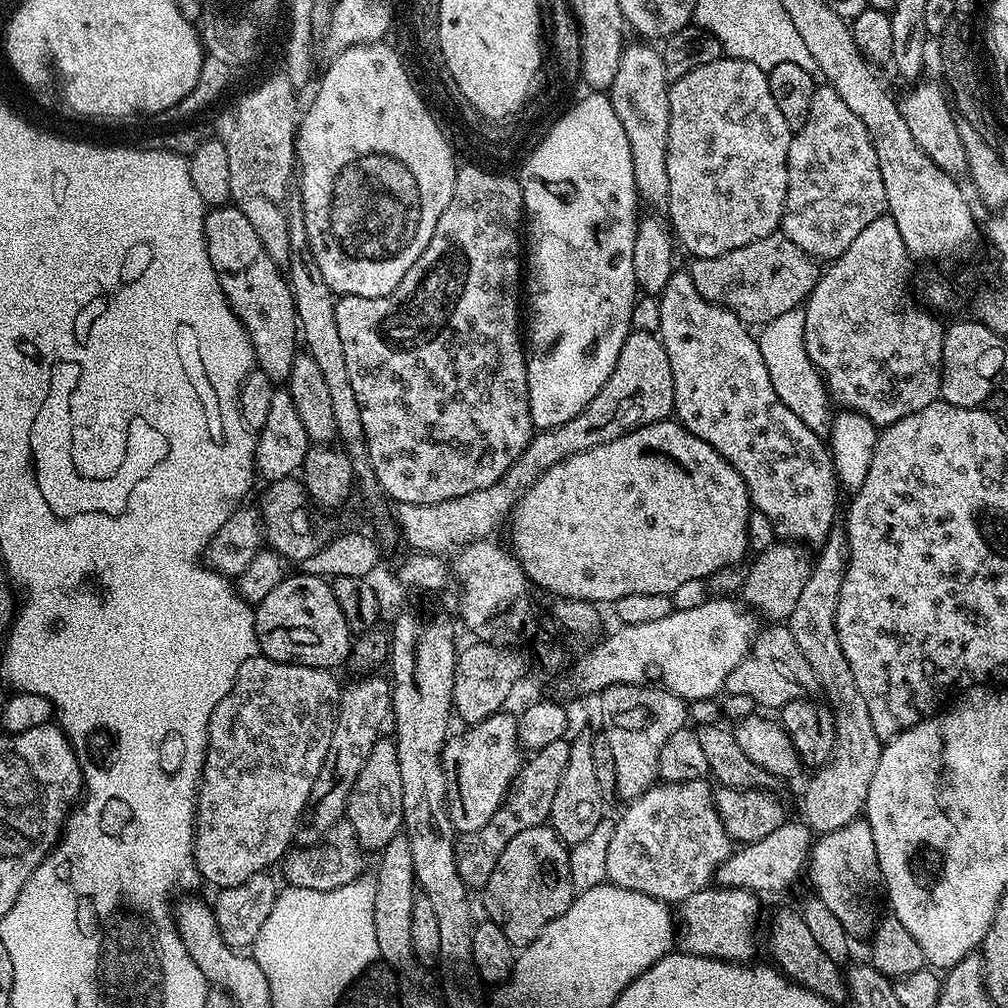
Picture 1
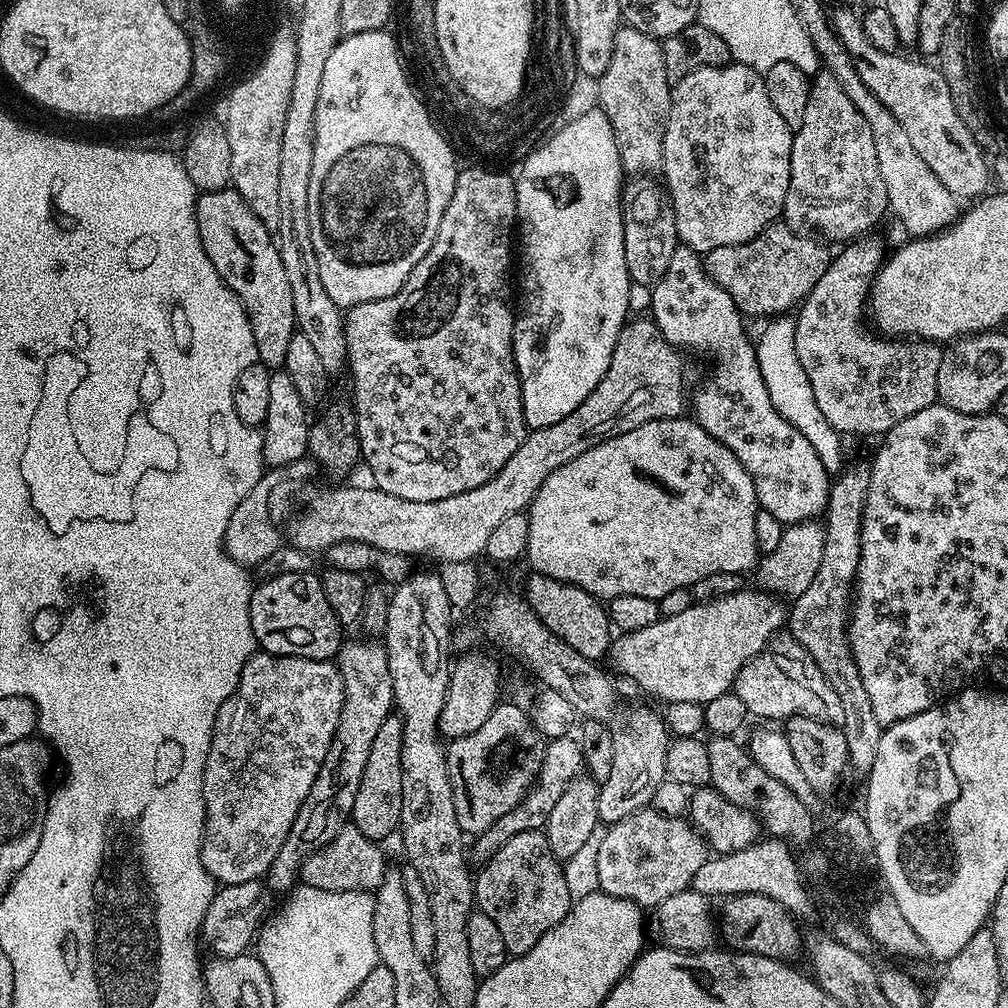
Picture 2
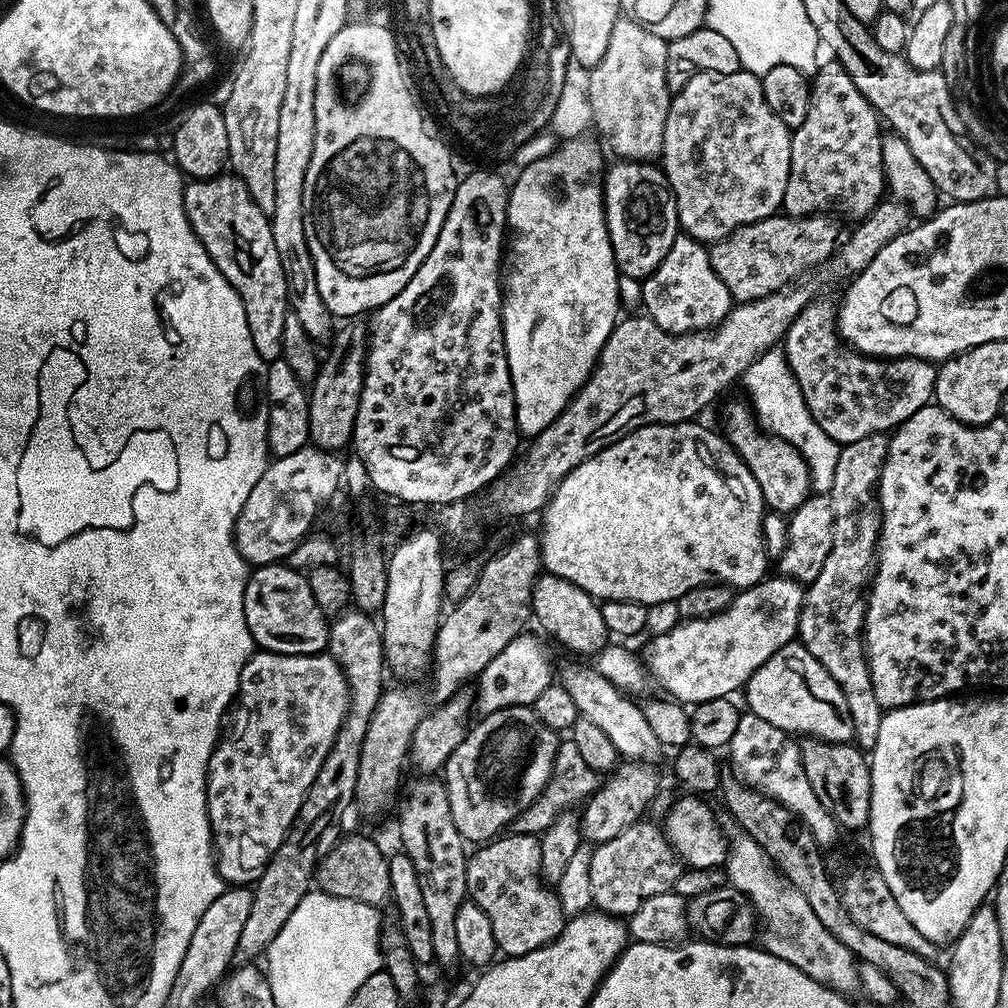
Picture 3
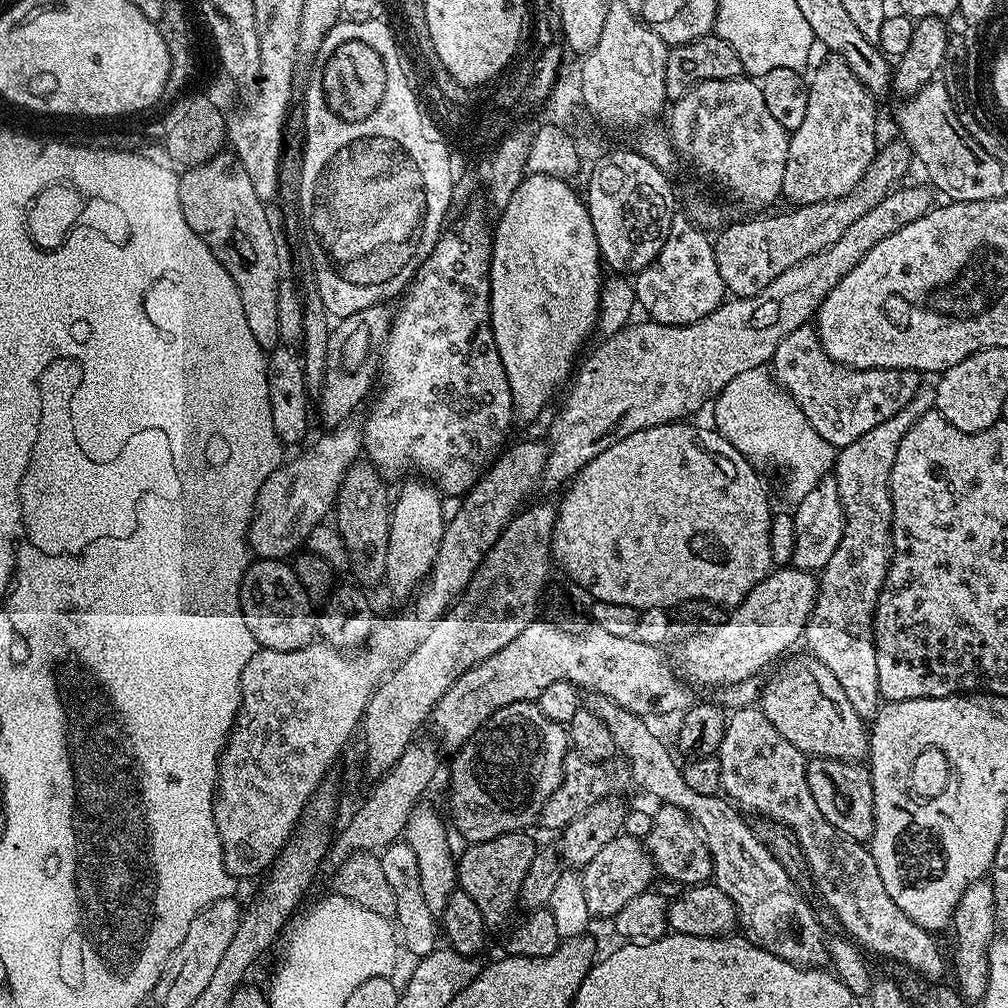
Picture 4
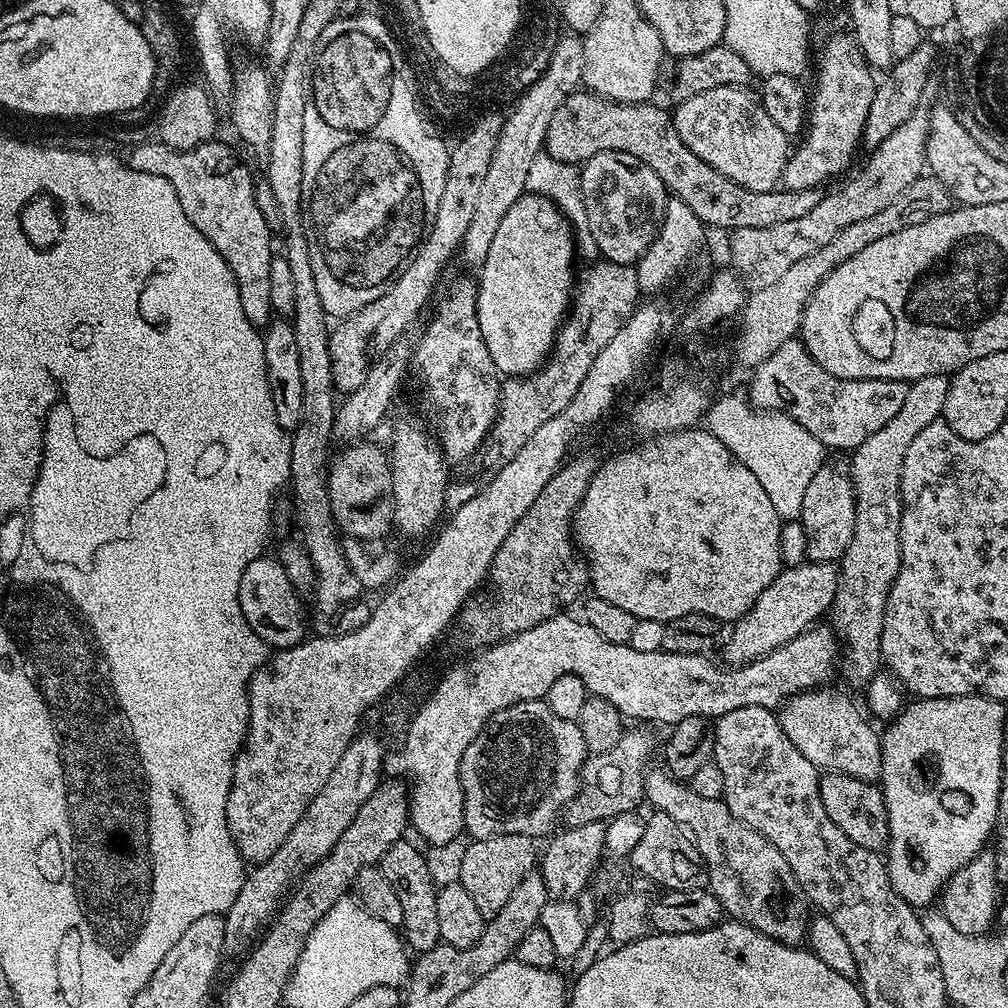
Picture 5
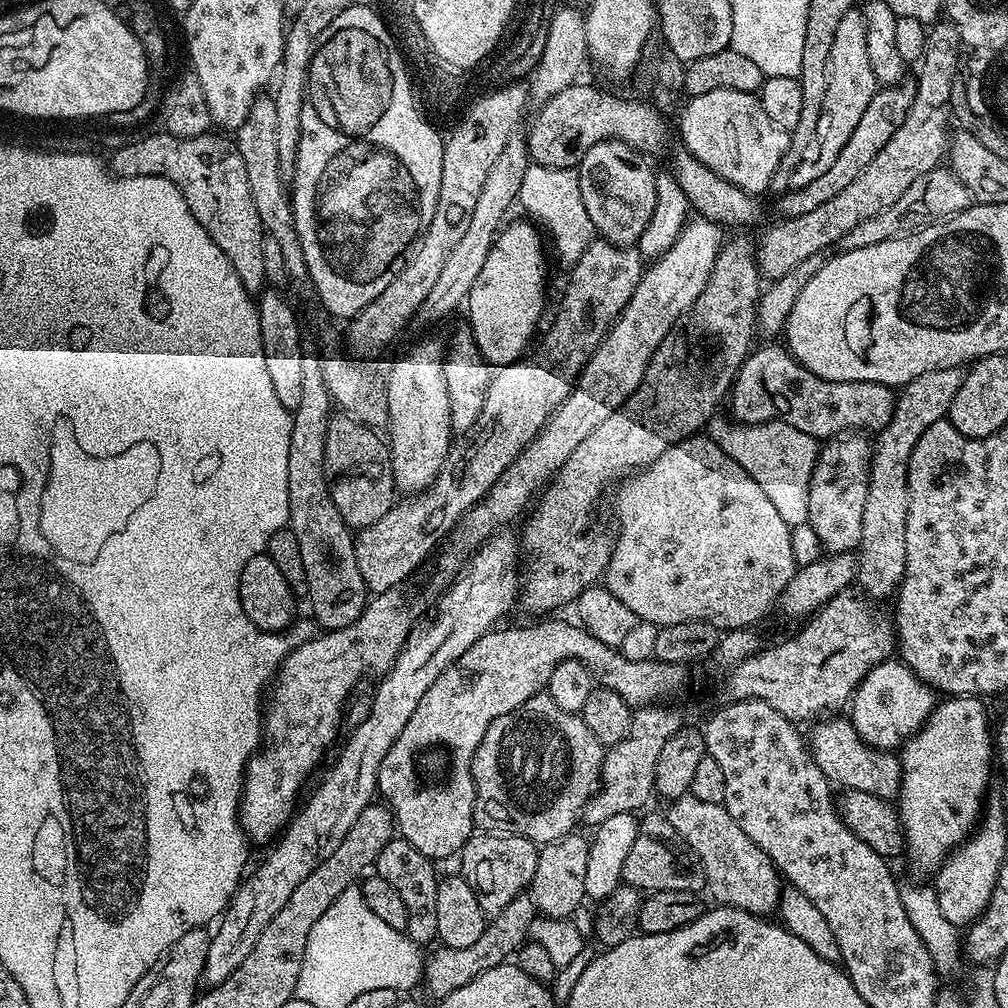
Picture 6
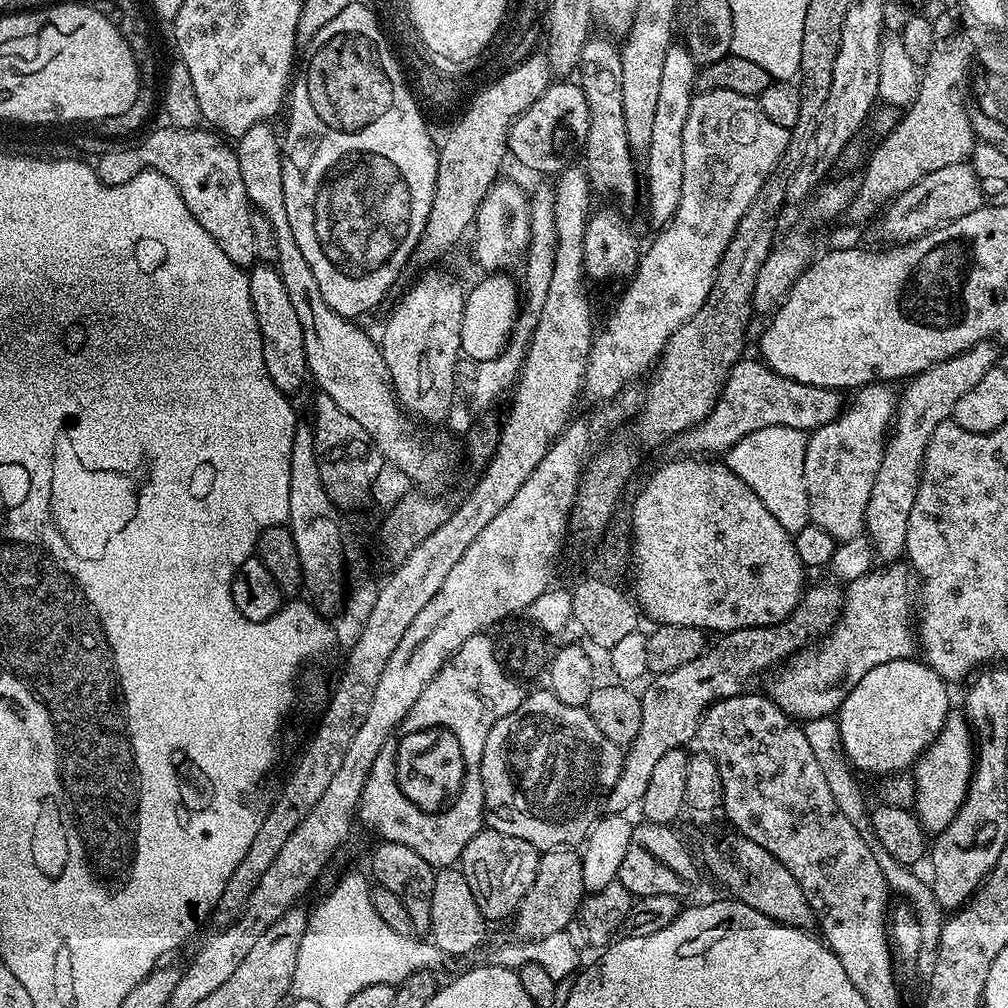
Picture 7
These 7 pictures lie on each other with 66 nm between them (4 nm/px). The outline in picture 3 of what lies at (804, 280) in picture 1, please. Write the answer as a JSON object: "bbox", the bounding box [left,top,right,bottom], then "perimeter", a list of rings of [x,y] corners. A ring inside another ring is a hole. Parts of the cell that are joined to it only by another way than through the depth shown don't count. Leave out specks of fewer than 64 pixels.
{"bbox":[708,214,842,301],"perimeter":[[[777,214],[734,230],[725,240],[715,241],[708,248],[710,266],[722,278],[733,301],[766,298],[789,284],[799,281],[812,267],[823,265],[834,255],[842,231],[828,214],[789,216]]]}

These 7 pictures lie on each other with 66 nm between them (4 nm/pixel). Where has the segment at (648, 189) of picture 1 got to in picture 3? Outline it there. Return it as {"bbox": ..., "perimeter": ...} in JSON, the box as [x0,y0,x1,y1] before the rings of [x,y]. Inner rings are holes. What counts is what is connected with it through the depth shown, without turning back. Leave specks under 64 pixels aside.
{"bbox":[590,18,673,162],"perimeter":[[[622,18],[610,33],[606,54],[602,54],[598,66],[590,69],[592,124],[620,160],[652,162],[663,153],[666,118],[673,97],[666,86],[667,49],[667,40],[650,34],[638,22]]]}

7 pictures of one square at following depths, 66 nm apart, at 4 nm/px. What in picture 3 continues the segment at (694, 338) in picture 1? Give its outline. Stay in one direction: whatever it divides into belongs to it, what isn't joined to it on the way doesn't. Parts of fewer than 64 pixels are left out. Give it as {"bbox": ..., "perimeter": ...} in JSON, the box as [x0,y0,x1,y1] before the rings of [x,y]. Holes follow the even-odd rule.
{"bbox":[639,234,813,514],"perimeter":[[[677,234],[674,238],[674,246],[666,253],[666,258],[654,270],[652,276],[648,276],[639,285],[640,296],[644,299],[643,311],[662,330],[673,332],[675,336],[681,336],[683,332],[702,332],[711,330],[728,317],[728,311],[734,307],[734,301],[730,290],[726,290],[722,278],[714,274],[714,266],[710,266],[710,254],[708,248],[701,241],[687,234]],[[743,399],[741,400],[732,400],[725,406],[722,435],[736,453],[744,459],[750,474],[754,474],[762,490],[765,505],[771,511],[791,514],[798,506],[802,506],[802,502],[807,500],[813,491],[808,464],[793,444],[765,432],[756,422],[756,413]]]}

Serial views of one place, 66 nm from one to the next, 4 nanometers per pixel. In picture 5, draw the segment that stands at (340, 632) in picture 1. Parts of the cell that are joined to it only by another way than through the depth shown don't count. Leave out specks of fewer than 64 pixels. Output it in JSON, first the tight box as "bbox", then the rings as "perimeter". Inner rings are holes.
{"bbox":[238,555,306,650],"perimeter":[[[262,555],[254,562],[250,562],[250,566],[246,566],[246,571],[242,574],[242,582],[238,582],[238,606],[242,606],[242,614],[246,618],[250,630],[254,630],[254,634],[258,634],[258,638],[262,638],[264,643],[273,649],[283,650],[292,648],[305,639],[306,604],[294,590],[294,586],[290,586],[290,578],[286,578],[286,570],[282,570],[279,559],[272,557],[271,560],[270,556]]]}

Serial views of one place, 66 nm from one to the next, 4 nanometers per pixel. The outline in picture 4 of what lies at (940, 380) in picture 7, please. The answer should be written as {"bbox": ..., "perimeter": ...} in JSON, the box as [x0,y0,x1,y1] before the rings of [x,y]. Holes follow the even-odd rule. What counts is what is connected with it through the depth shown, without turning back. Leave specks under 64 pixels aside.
{"bbox":[802,386,936,722],"perimeter":[[[921,386],[914,394],[914,398],[902,406],[902,410],[898,410],[898,414],[894,414],[894,418],[886,418],[886,422],[878,422],[878,426],[874,426],[874,430],[866,430],[866,434],[862,434],[862,438],[850,442],[850,446],[839,449],[836,454],[836,462],[834,465],[834,479],[838,486],[838,498],[842,502],[842,510],[844,511],[844,529],[842,530],[842,542],[838,542],[838,550],[834,550],[834,558],[830,558],[830,562],[826,562],[826,566],[818,574],[818,591],[816,593],[816,601],[814,602],[814,610],[810,614],[810,618],[804,627],[804,635],[802,637],[803,647],[808,647],[810,656],[822,662],[822,666],[826,666],[826,670],[830,670],[830,674],[834,674],[834,679],[838,682],[838,686],[842,686],[846,699],[849,700],[850,706],[854,706],[854,710],[858,712],[860,717],[866,722],[871,721],[875,717],[882,703],[880,687],[878,686],[878,658],[876,657],[876,639],[874,638],[874,618],[876,617],[876,607],[878,606],[878,598],[880,591],[884,585],[884,579],[888,573],[888,567],[892,561],[892,499],[890,498],[890,470],[894,466],[894,454],[898,454],[898,446],[902,442],[902,438],[906,434],[906,430],[910,430],[910,426],[914,426],[914,422],[918,422],[918,418],[922,418],[922,414],[933,411],[936,402],[936,390],[932,386]]]}

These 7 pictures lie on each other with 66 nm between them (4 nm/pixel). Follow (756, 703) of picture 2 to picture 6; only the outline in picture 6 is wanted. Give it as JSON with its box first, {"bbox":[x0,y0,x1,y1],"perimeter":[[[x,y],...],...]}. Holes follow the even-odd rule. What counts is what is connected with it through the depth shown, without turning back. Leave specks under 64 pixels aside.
{"bbox":[806,718,903,802],"perimeter":[[[824,718],[816,722],[821,724],[813,723],[812,737],[809,735],[806,740],[814,762],[818,762],[824,777],[833,785],[841,784],[841,789],[866,790],[866,794],[874,794],[889,802],[895,801],[900,795],[903,774],[899,755],[868,747],[868,743],[854,730],[851,719],[836,719],[840,718]]]}

